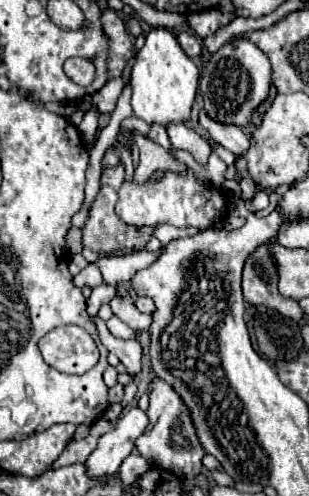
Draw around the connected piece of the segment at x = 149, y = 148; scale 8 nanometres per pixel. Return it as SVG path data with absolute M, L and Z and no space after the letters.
M130 133L130 137L134 139L134 143L140 149L140 163L134 171L134 177L138 183L144 183L156 169L170 169L170 171L184 171L184 165L174 161L168 151L164 147L160 147L158 143L150 141L148 137L144 137L142 133Z

